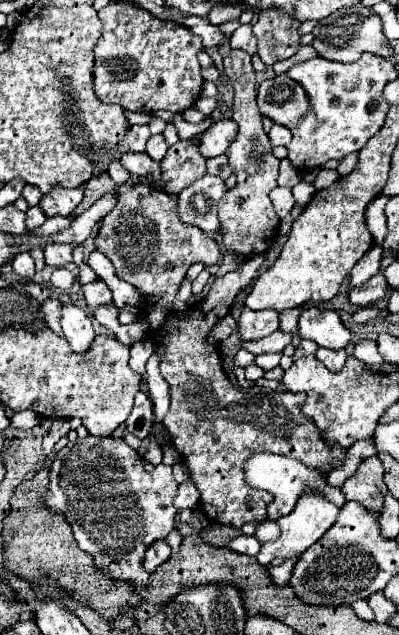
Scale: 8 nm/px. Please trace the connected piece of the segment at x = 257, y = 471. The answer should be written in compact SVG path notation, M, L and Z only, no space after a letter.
M266 451L254 452L254 456L250 456L246 460L244 473L248 486L256 489L259 487L274 494L274 500L268 504L268 520L274 520L274 522L294 510L294 506L296 506L296 502L302 496L302 492L304 492L306 486L320 488L324 492L324 496L330 498L338 508L346 502L346 498L344 498L344 494L342 494L340 488L334 488L334 486L324 484L322 480L318 480L318 472L314 472L312 468L306 468L302 462L286 456L280 457Z

